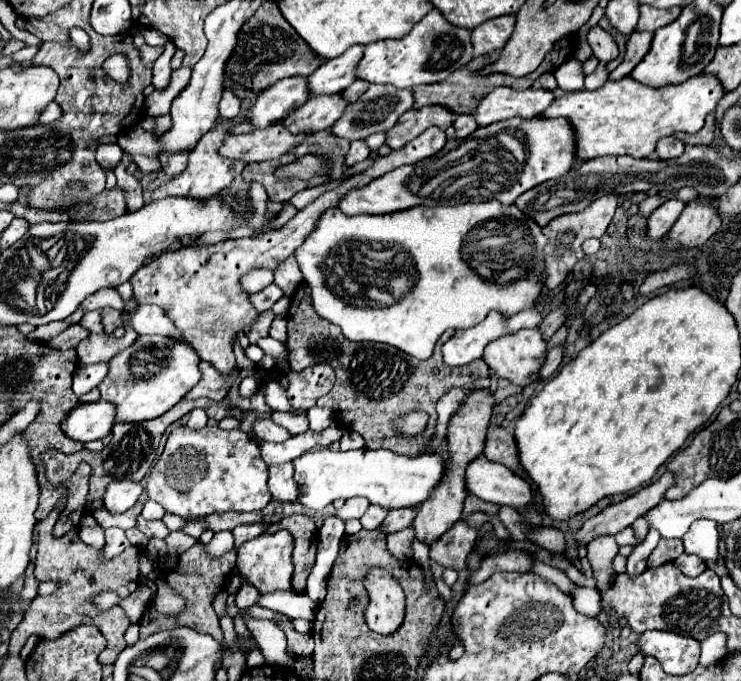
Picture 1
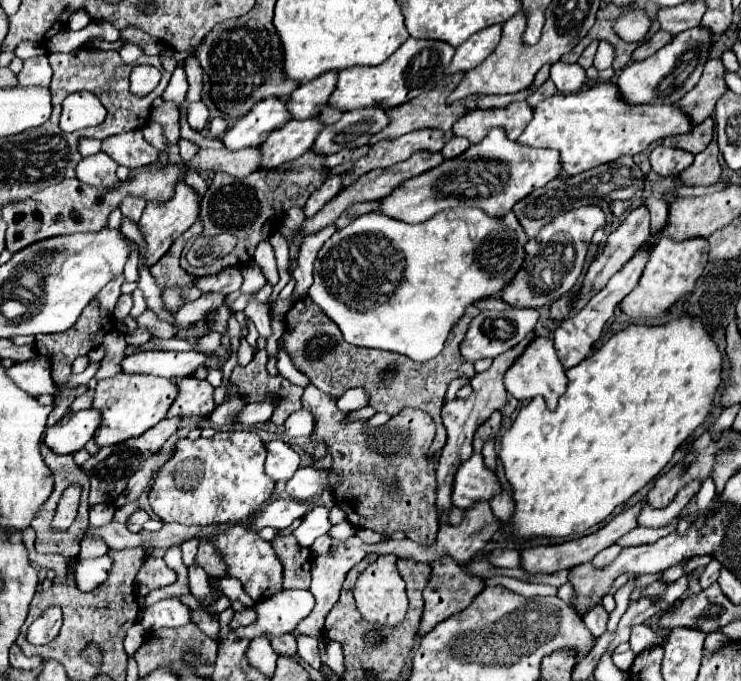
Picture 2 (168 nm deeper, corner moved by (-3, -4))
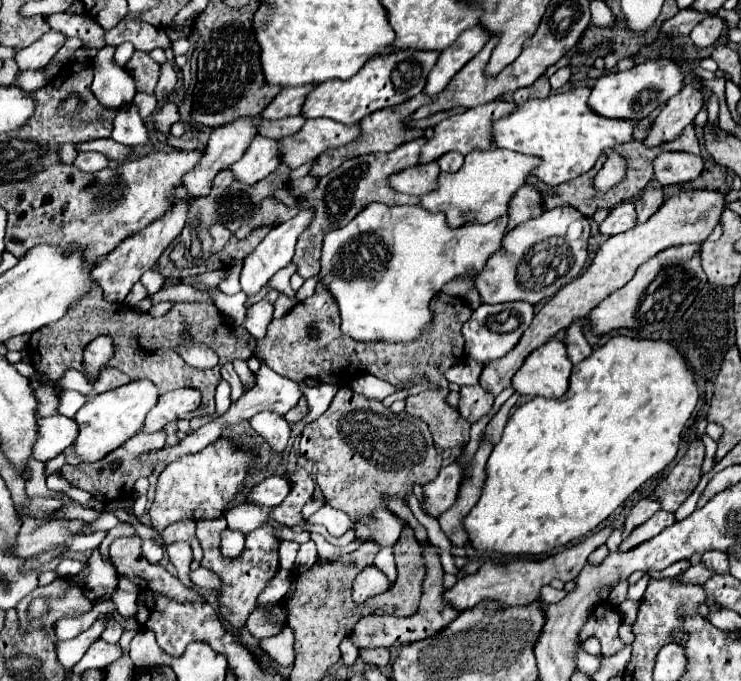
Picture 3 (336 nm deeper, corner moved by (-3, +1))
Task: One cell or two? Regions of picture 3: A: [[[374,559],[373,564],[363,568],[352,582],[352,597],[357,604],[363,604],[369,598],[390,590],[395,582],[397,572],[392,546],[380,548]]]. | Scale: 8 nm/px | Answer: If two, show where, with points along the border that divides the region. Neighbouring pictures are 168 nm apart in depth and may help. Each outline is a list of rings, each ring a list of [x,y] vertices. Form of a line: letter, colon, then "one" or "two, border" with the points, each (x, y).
A: two, border (373, 564), (387, 576), (391, 585)

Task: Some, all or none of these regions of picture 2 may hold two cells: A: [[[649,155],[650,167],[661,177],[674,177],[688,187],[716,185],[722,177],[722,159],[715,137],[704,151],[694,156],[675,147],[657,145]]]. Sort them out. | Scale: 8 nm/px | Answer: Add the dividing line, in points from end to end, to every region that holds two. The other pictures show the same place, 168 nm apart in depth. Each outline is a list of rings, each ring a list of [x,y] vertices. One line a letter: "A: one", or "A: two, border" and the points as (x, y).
A: two, border (694, 156), (693, 162), (674, 178)

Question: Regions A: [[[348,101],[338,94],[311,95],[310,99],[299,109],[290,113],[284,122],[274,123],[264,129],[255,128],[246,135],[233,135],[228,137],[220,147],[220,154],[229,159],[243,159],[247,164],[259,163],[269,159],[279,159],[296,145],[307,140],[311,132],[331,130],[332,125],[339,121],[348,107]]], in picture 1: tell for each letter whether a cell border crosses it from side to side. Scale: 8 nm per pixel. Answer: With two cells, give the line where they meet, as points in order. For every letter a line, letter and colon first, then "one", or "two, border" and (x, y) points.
A: two, border (283, 122), (294, 133), (301, 131), (310, 132)

